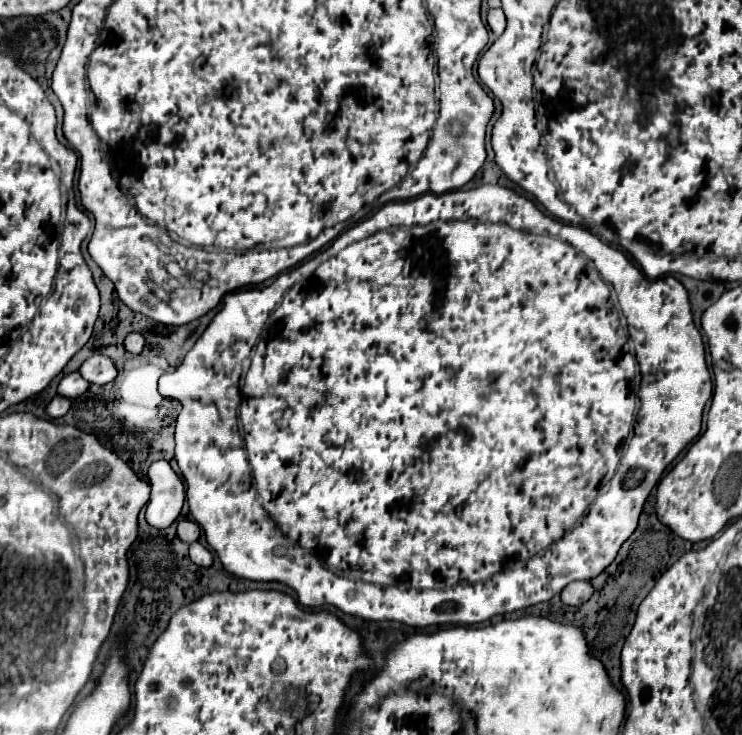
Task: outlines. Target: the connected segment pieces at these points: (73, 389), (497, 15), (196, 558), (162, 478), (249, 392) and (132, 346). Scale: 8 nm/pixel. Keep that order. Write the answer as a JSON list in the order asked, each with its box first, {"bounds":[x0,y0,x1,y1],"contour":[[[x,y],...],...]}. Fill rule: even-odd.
[{"bounds":[57,372,89,398],"contour":[[[71,372],[71,374],[67,374],[67,376],[59,382],[57,394],[59,394],[59,396],[65,396],[65,398],[77,398],[77,396],[81,396],[87,388],[89,388],[89,382],[83,380],[79,372]]]},{"bounds":[487,8,505,36],"contour":[[[501,8],[489,10],[489,14],[487,14],[487,24],[489,24],[489,30],[491,30],[495,36],[499,36],[499,34],[505,30],[505,14],[503,14],[503,10],[501,10]]]},{"bounds":[189,542,213,568],"contour":[[[193,542],[193,544],[191,544],[189,556],[191,556],[191,560],[193,560],[195,564],[199,564],[199,566],[203,566],[203,568],[209,568],[209,566],[213,564],[213,554],[211,554],[205,546],[201,546],[199,542]]]},{"bounds":[145,460,185,528],"contour":[[[167,460],[153,462],[147,470],[149,478],[149,502],[145,518],[153,528],[169,528],[181,514],[185,504],[183,480],[173,472]]]},{"bounds":[159,184,711,628],"contour":[[[483,184],[483,186],[471,188],[471,190],[445,192],[439,196],[423,194],[421,198],[413,198],[407,202],[391,202],[391,204],[383,206],[375,216],[371,216],[343,232],[329,249],[331,248],[334,254],[327,260],[323,260],[323,252],[319,252],[315,258],[295,266],[293,270],[279,274],[273,282],[269,282],[265,286],[227,294],[223,298],[221,310],[215,314],[215,318],[211,320],[207,330],[201,334],[201,338],[195,342],[195,346],[187,352],[181,366],[175,372],[167,372],[159,378],[159,392],[171,394],[183,406],[183,410],[177,418],[177,428],[175,428],[175,440],[177,440],[175,456],[177,456],[179,470],[187,482],[187,502],[189,502],[191,514],[193,514],[195,522],[203,528],[209,546],[217,552],[225,570],[239,578],[245,578],[245,580],[281,582],[297,592],[299,604],[303,604],[305,608],[321,608],[321,606],[329,604],[329,606],[339,608],[345,614],[359,616],[365,620],[397,620],[397,622],[405,622],[409,626],[419,626],[419,628],[431,626],[431,624],[479,624],[479,622],[489,620],[491,616],[515,612],[515,610],[551,600],[569,582],[591,580],[597,574],[601,574],[615,560],[621,544],[635,532],[643,504],[645,504],[647,496],[651,494],[651,490],[661,480],[661,474],[665,472],[665,468],[685,450],[685,446],[689,446],[699,436],[703,406],[711,398],[711,376],[709,376],[709,370],[705,364],[705,346],[703,346],[699,330],[693,324],[691,306],[689,306],[687,290],[683,288],[683,284],[679,280],[675,280],[673,276],[661,276],[659,280],[649,280],[623,252],[601,242],[595,234],[583,230],[581,226],[561,224],[561,222],[549,218],[547,214],[543,214],[539,208],[535,208],[535,204],[531,200],[527,200],[525,196],[519,196],[515,190],[505,188],[505,186],[493,186],[493,184]],[[629,338],[635,342],[635,356],[629,352],[629,344],[627,344]],[[249,358],[251,358],[251,366],[245,376],[245,384],[241,388],[239,380],[243,374],[243,364]],[[239,420],[243,422],[243,438],[237,428]]]},{"bounds":[125,332,145,354],"contour":[[[133,332],[125,338],[125,350],[131,352],[131,354],[139,354],[143,350],[143,344],[145,344],[145,338],[137,332]]]}]

